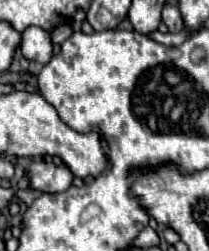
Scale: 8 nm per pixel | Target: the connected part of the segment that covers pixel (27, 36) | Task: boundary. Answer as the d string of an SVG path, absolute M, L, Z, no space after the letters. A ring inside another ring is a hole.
M35 25L27 27L23 31L23 41L21 41L21 51L29 61L39 61L47 63L53 57L53 41L51 33L45 29L39 29Z

